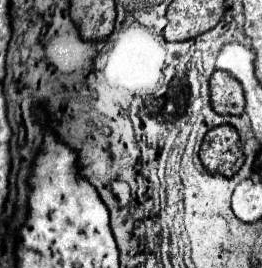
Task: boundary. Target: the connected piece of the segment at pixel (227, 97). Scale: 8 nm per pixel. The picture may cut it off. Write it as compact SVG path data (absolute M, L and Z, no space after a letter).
M215 71L209 81L211 105L219 115L241 115L245 107L243 87L225 71Z

